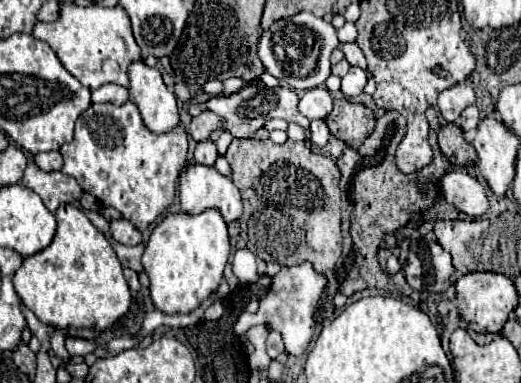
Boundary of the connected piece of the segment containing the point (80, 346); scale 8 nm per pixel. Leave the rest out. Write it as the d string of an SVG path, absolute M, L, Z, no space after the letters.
M67 336L65 340L65 347L71 357L73 356L85 356L93 353L97 345L90 341L77 337Z

